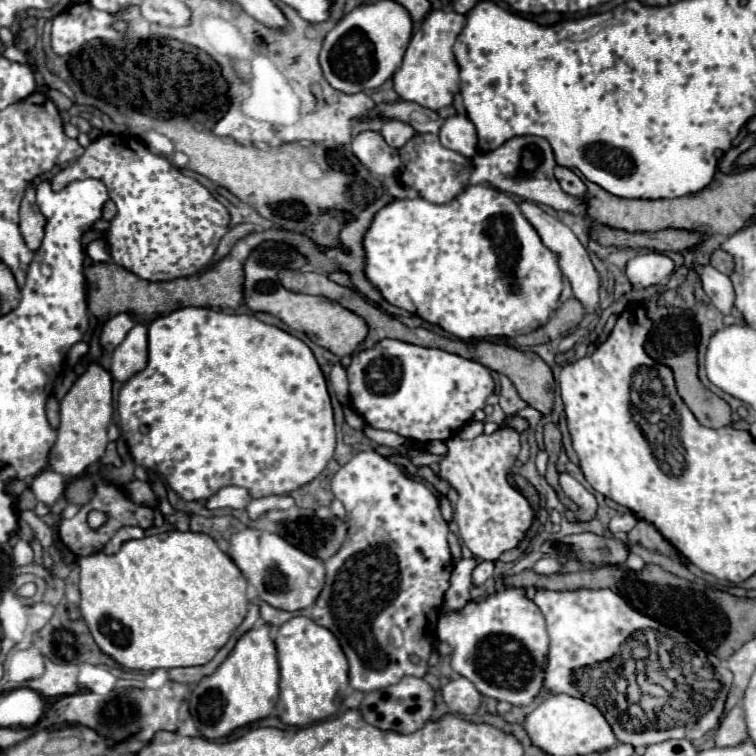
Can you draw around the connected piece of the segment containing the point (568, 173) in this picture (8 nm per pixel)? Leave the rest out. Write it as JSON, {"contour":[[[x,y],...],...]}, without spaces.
{"contour":[[[556,166],[554,170],[556,180],[560,182],[562,190],[570,196],[586,196],[586,184],[580,180],[580,176],[576,172],[572,172],[570,168],[564,166]]]}

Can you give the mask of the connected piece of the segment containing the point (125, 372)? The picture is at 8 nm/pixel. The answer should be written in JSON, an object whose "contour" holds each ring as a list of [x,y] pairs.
{"contour":[[[136,324],[130,334],[116,346],[112,354],[112,376],[118,382],[126,382],[130,376],[136,372],[144,370],[148,362],[148,336],[146,336],[146,326]]]}

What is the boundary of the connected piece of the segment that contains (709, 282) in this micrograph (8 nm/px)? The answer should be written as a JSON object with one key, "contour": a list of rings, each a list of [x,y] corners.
{"contour":[[[696,266],[696,270],[698,270],[700,278],[702,278],[704,292],[708,294],[712,304],[722,314],[730,314],[730,310],[734,306],[734,288],[732,288],[730,276],[718,272],[712,266]]]}

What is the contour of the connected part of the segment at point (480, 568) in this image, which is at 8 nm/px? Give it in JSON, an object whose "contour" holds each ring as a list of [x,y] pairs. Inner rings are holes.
{"contour":[[[480,562],[478,566],[476,566],[476,570],[474,570],[474,584],[476,586],[480,586],[480,584],[484,584],[490,576],[494,574],[494,562]]]}

